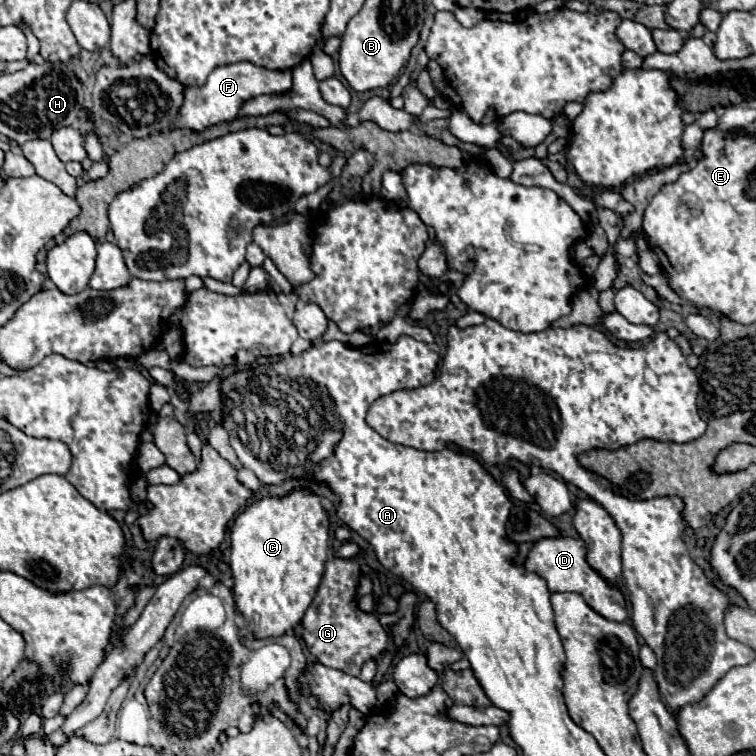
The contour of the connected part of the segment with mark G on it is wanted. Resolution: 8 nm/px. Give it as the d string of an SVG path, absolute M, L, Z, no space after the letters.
M359 553L355 559L349 561L339 557L327 561L319 591L303 617L303 629L305 629L303 639L309 651L317 657L317 661L321 665L349 673L353 677L359 677L361 665L367 659L377 659L387 647L387 633L383 631L377 615L363 613L357 609L355 587L361 575L361 567L359 567L361 557L363 553Z

